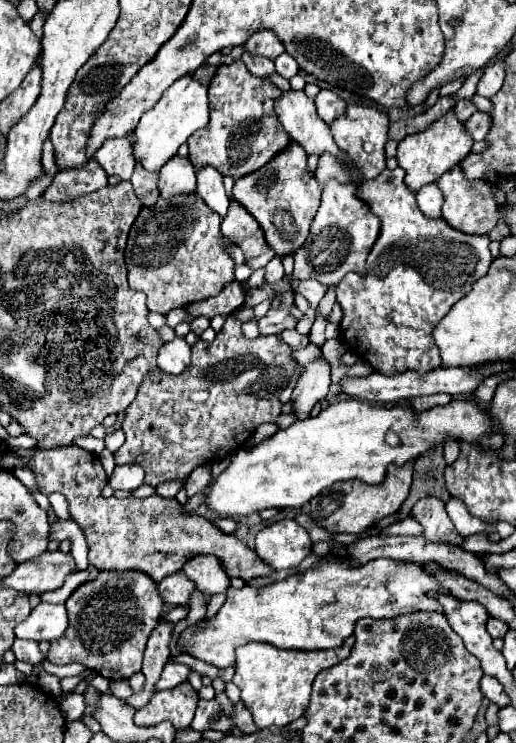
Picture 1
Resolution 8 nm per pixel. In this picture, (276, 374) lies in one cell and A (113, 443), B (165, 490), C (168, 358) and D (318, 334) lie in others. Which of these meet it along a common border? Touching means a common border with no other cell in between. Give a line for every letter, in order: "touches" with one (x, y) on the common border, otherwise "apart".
A: touches (123, 441)
B: touches (170, 480)
C: touches (180, 372)
D: apart

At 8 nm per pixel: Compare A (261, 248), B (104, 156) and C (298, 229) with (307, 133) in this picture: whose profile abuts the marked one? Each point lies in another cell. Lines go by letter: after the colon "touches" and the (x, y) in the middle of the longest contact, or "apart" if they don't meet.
A: apart
B: apart
C: touches (300, 145)

